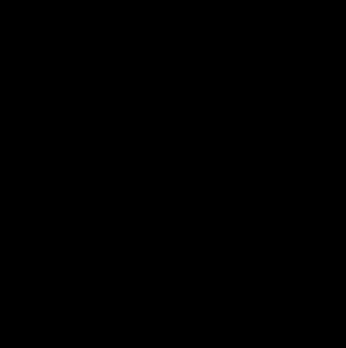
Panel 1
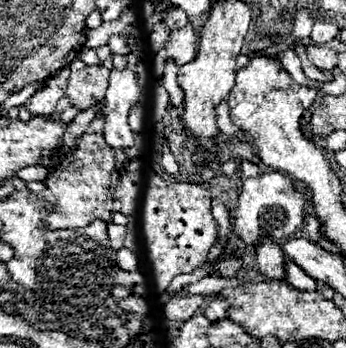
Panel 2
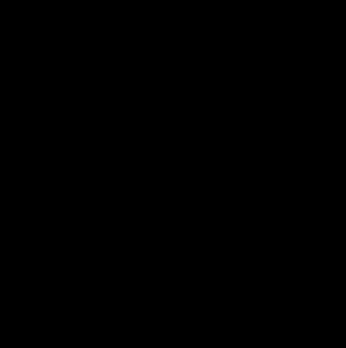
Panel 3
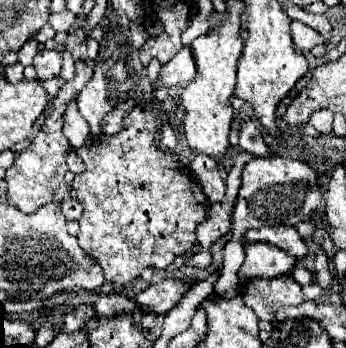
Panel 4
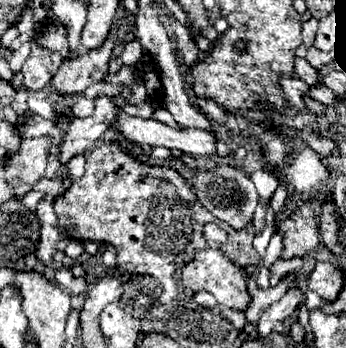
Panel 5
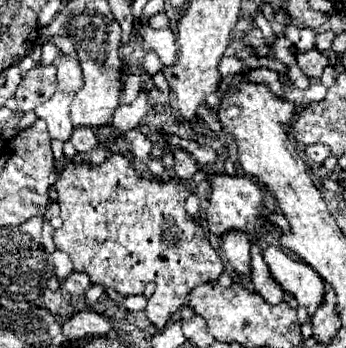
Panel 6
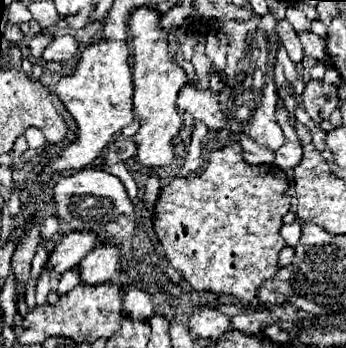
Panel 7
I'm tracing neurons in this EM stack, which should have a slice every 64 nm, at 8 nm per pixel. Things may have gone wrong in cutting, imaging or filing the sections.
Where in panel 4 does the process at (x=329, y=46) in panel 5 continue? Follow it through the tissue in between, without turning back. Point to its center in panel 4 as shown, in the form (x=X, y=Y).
(x=306, y=39)

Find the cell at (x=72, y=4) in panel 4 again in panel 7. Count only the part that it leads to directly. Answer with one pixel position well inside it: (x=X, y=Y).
(x=294, y=14)

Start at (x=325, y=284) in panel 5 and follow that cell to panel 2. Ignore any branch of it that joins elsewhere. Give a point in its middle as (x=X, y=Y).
(x=323, y=266)

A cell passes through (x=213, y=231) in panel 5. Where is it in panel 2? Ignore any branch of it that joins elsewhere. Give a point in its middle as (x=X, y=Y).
(x=270, y=309)

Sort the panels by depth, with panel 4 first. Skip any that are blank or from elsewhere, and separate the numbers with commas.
4, 7, 2, 6, 5

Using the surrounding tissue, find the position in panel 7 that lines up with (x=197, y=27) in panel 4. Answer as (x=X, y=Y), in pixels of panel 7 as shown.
(x=177, y=50)

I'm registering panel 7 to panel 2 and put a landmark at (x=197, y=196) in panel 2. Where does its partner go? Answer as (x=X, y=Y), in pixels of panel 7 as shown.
(x=170, y=190)

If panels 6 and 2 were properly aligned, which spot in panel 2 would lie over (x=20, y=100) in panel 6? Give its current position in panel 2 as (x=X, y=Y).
(x=72, y=104)

